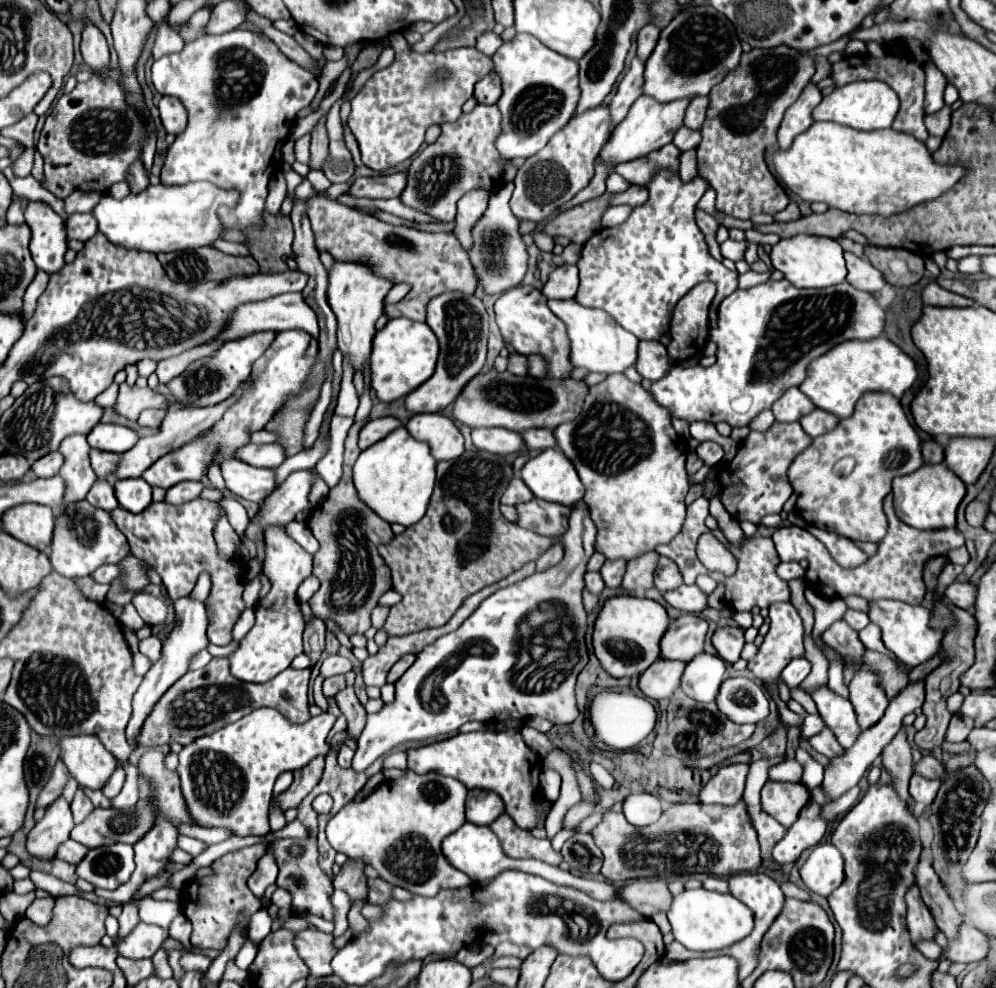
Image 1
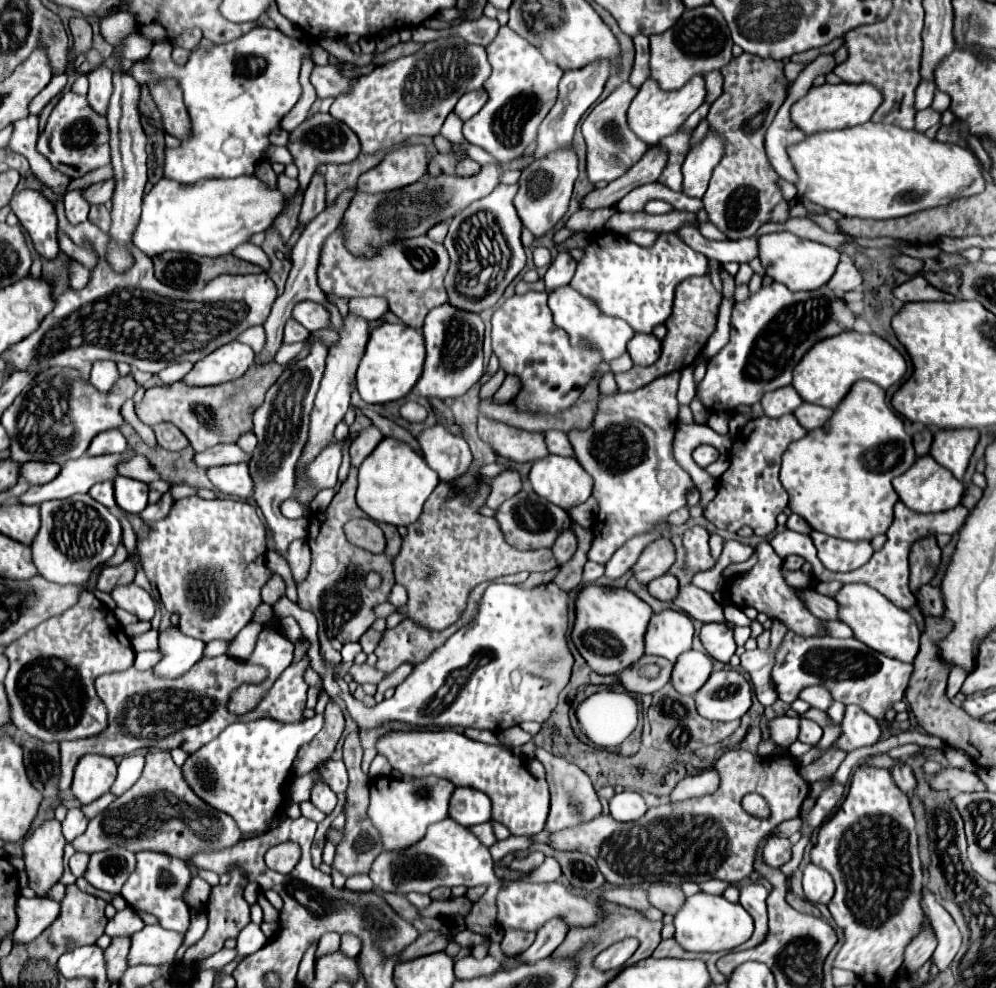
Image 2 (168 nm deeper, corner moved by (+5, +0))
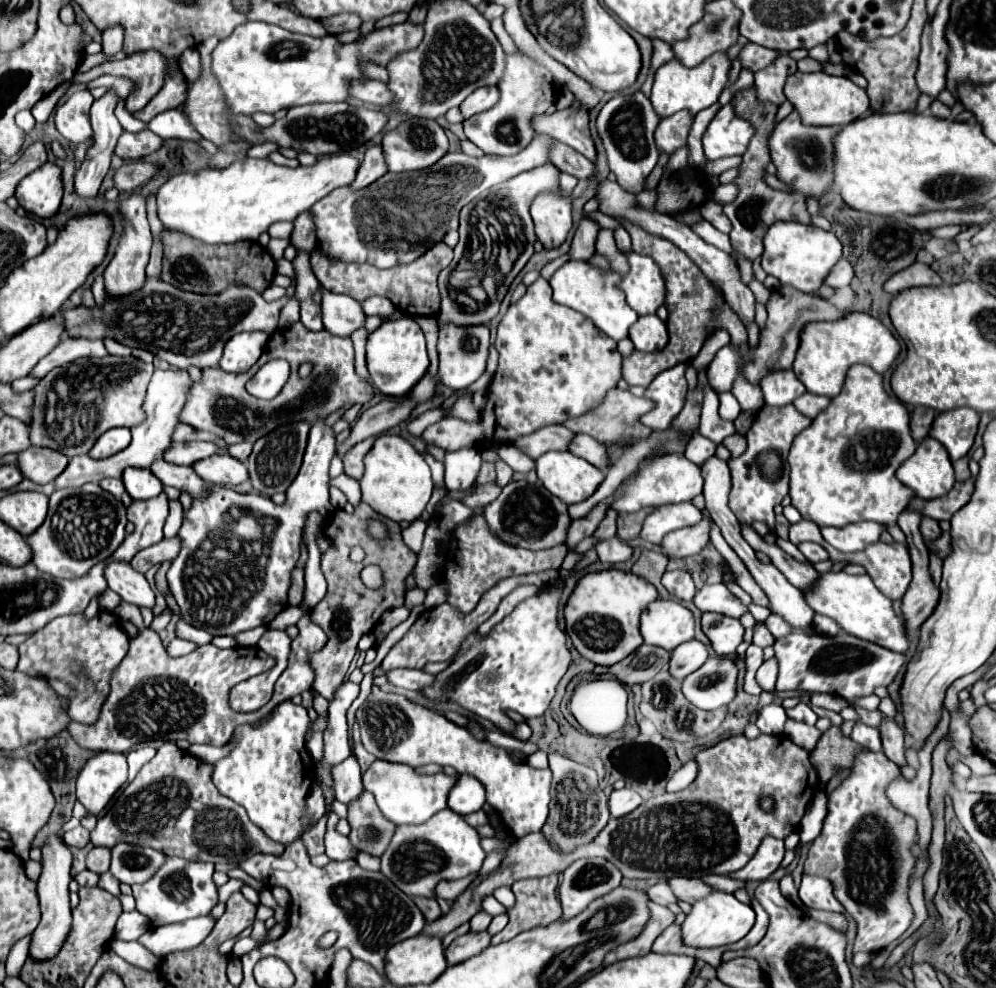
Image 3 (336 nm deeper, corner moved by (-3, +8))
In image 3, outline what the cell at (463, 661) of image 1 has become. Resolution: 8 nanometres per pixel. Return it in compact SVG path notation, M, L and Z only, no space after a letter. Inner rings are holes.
M549 586L547 592L525 598L523 602L519 602L511 614L507 614L499 624L495 624L491 628L491 632L487 636L479 638L475 634L469 634L461 642L451 664L443 672L439 672L435 676L433 684L423 688L421 694L439 702L439 704L453 702L459 708L493 722L503 732L511 732L511 728L513 728L513 720L505 714L507 710L515 710L527 718L543 716L555 696L555 688L557 688L559 680L565 676L565 672L571 664L571 652L565 646L565 634L559 628L561 594L563 594L563 588Z

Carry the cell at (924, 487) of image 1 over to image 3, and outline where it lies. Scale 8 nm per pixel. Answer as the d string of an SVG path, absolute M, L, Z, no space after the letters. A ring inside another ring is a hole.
M933 438L917 446L915 454L899 466L897 478L923 500L945 496L957 482L947 450Z

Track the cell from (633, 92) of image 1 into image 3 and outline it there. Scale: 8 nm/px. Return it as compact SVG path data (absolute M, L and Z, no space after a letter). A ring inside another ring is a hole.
M641 90L635 94L613 96L597 114L595 128L605 148L609 170L617 176L619 186L623 186L627 192L641 192L643 180L653 172L659 160L653 140L655 124L659 124L659 118L655 116L649 98Z

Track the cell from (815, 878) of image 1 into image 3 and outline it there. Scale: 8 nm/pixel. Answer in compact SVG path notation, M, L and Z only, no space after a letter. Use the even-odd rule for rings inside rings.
M803 876L803 882L799 886L799 898L807 908L843 912L843 906L833 894L833 884L825 876Z

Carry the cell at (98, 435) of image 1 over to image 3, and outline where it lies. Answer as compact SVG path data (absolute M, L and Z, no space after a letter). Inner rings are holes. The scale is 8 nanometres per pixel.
M111 428L111 432L105 432L97 442L95 448L91 448L91 458L107 458L115 452L127 448L131 442L131 430L129 428Z

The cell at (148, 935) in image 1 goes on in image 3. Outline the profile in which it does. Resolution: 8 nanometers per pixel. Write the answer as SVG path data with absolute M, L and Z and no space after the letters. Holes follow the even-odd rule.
M203 916L203 918L185 920L179 924L155 926L155 928L149 928L139 938L139 944L143 944L157 958L165 958L171 952L199 946L205 940L205 936L211 932L213 924L215 920L211 916Z

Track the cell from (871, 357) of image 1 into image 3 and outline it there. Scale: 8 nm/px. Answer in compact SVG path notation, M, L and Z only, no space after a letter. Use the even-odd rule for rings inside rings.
M853 312L837 322L809 324L801 334L801 346L797 350L793 372L811 394L823 394L835 398L841 392L847 370L853 364L857 362L867 364L875 368L879 374L885 374L891 368L891 364L897 360L899 352L901 352L901 344L877 318L869 314Z

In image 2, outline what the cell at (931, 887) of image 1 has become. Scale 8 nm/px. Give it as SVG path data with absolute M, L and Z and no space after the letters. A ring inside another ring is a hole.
M925 890L921 906L931 920L937 942L939 942L935 948L933 962L939 968L939 972L943 972L949 968L951 960L955 958L955 954L961 946L961 934L959 934L959 928L955 926L955 922L951 920L951 916L945 912L945 908L939 904L939 900L929 890Z

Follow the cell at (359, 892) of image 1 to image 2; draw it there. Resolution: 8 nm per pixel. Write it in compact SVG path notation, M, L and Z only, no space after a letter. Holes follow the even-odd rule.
M351 734L345 740L343 746L343 762L349 772L349 788L347 788L347 800L345 800L345 836L337 844L335 862L333 868L343 872L345 876L369 872L373 860L383 852L383 842L371 820L367 820L367 804L369 804L369 776L361 770L361 746L359 746L359 734Z

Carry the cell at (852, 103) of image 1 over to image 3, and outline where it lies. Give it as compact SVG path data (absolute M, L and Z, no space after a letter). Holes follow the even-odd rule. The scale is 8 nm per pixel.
M825 72L791 74L791 78L787 78L787 84L785 84L785 96L787 100L793 102L803 124L809 124L809 126L845 126L855 118L861 118L863 114L867 114L871 104L865 88L857 86L845 76L829 76Z

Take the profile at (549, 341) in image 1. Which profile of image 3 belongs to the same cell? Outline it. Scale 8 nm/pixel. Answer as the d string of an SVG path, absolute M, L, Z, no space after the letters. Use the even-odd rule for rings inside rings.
M537 278L525 292L525 296L511 304L497 328L495 348L499 352L499 368L487 392L487 406L481 412L477 424L461 422L453 416L439 420L423 432L427 444L435 442L445 452L461 448L463 444L475 444L479 448L493 444L511 444L519 434L535 432L547 424L561 424L571 416L581 416L583 412L595 408L599 400L607 394L607 388L613 388L621 378L621 354L617 352L617 342L611 340L605 332L599 332L587 316L575 312L567 306L553 302L551 286L545 278Z

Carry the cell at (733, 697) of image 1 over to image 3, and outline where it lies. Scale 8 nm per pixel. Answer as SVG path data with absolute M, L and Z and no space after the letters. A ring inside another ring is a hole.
M711 658L683 680L683 694L701 710L725 708L737 696L737 674L733 660Z

